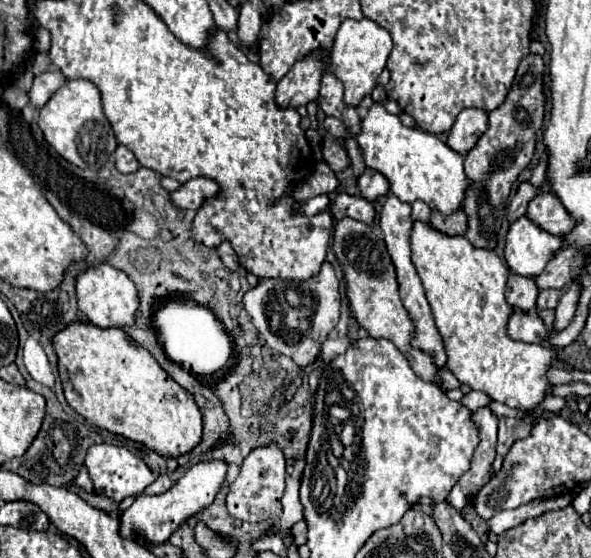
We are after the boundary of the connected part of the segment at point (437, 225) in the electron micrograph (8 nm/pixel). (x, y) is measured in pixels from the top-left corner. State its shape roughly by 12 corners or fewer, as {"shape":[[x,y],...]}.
{"shape":[[433,211],[429,225],[445,235],[465,235],[467,217]]}

